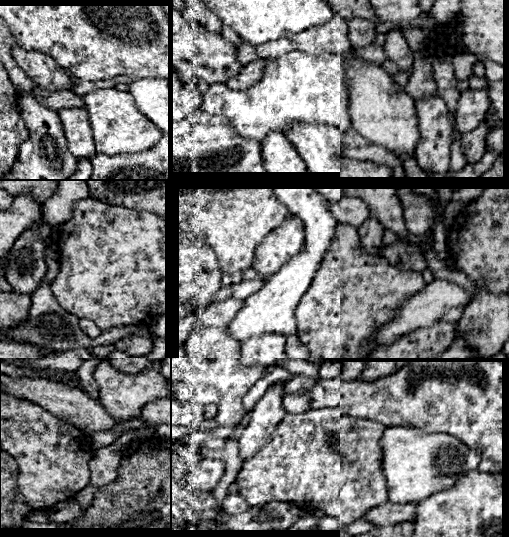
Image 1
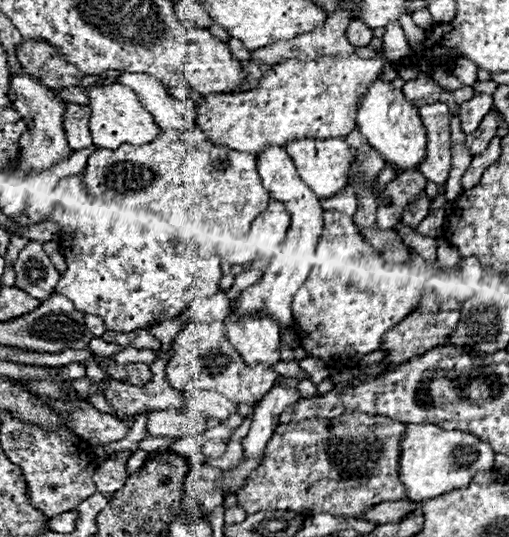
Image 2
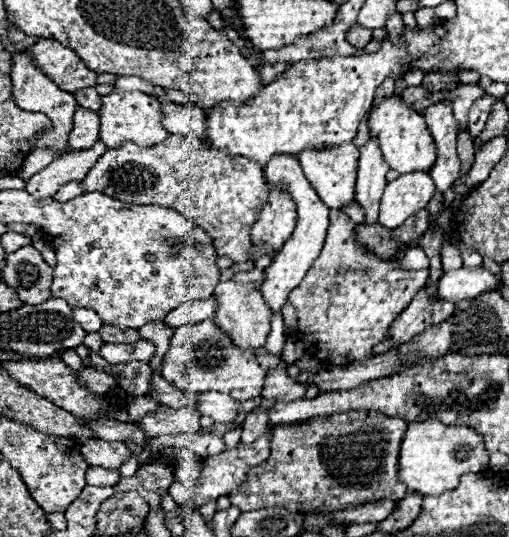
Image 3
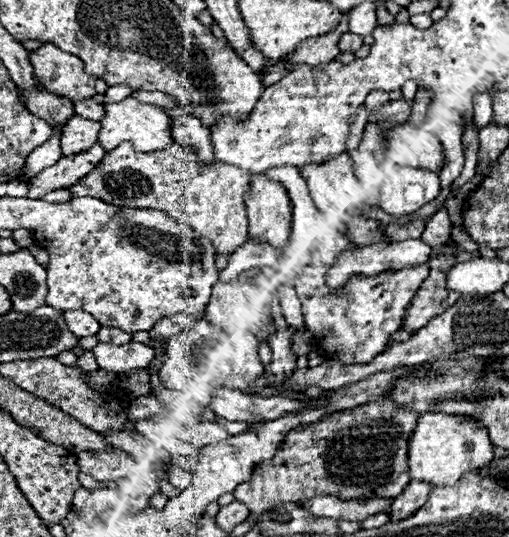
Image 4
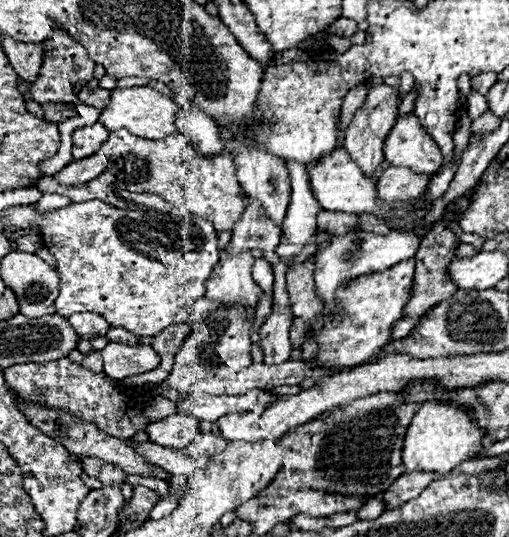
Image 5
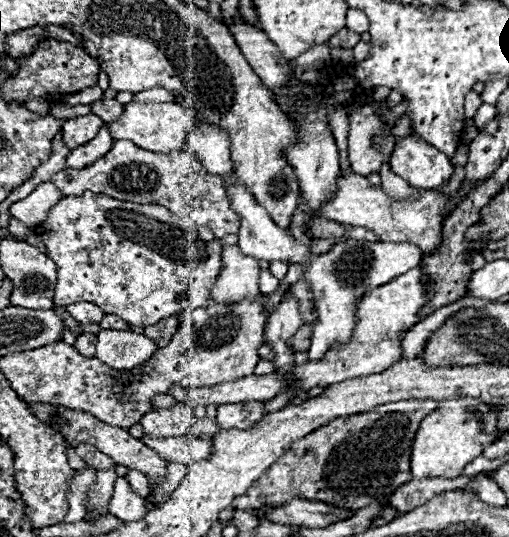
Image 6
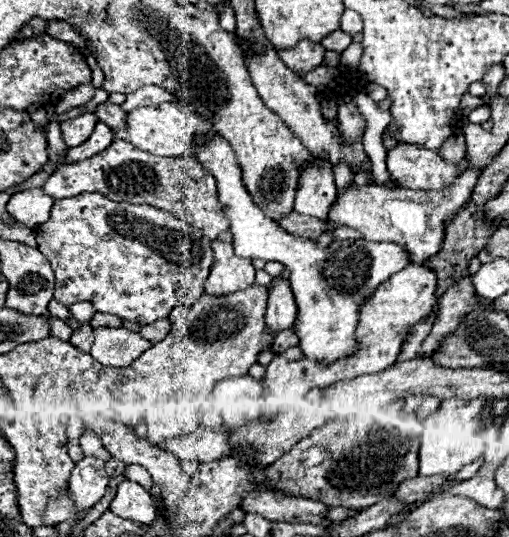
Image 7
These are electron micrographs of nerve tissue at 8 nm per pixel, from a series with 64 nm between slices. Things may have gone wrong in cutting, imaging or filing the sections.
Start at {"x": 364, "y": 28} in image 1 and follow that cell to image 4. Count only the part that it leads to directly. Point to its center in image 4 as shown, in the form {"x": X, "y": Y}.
{"x": 351, "y": 42}

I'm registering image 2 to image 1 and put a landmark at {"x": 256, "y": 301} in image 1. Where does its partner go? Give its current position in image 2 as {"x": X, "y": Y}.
{"x": 252, "y": 294}

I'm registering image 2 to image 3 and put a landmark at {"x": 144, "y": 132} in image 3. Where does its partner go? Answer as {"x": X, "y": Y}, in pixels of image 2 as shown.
{"x": 139, "y": 130}

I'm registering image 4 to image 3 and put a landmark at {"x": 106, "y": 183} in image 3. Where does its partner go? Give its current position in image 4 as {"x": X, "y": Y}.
{"x": 102, "y": 188}

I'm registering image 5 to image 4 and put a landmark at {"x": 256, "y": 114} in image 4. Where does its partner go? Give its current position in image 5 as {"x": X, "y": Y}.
{"x": 255, "y": 99}

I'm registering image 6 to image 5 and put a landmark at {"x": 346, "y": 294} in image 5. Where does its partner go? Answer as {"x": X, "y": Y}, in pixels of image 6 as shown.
{"x": 351, "y": 304}

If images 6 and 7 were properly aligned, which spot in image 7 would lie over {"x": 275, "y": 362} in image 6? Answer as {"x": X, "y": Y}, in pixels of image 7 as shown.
{"x": 270, "y": 362}

